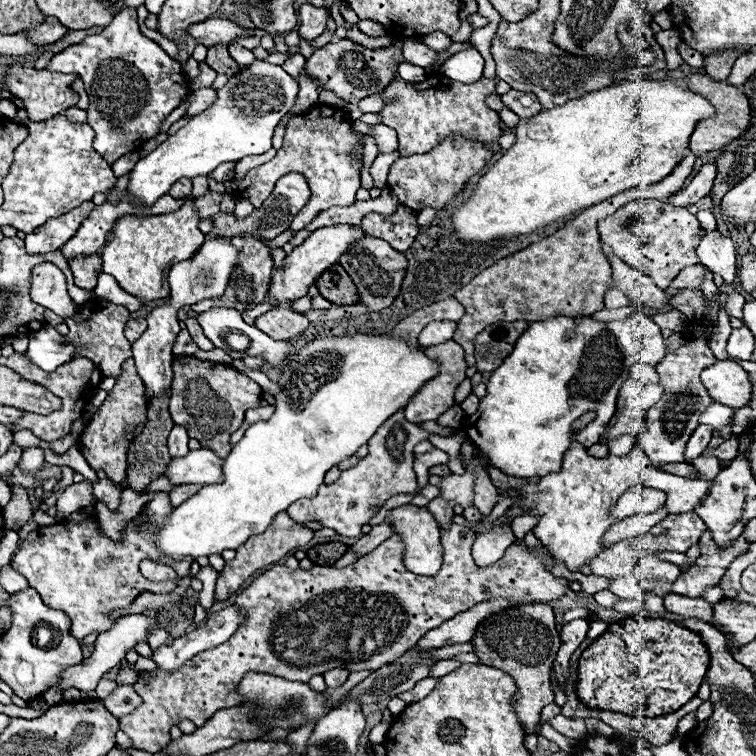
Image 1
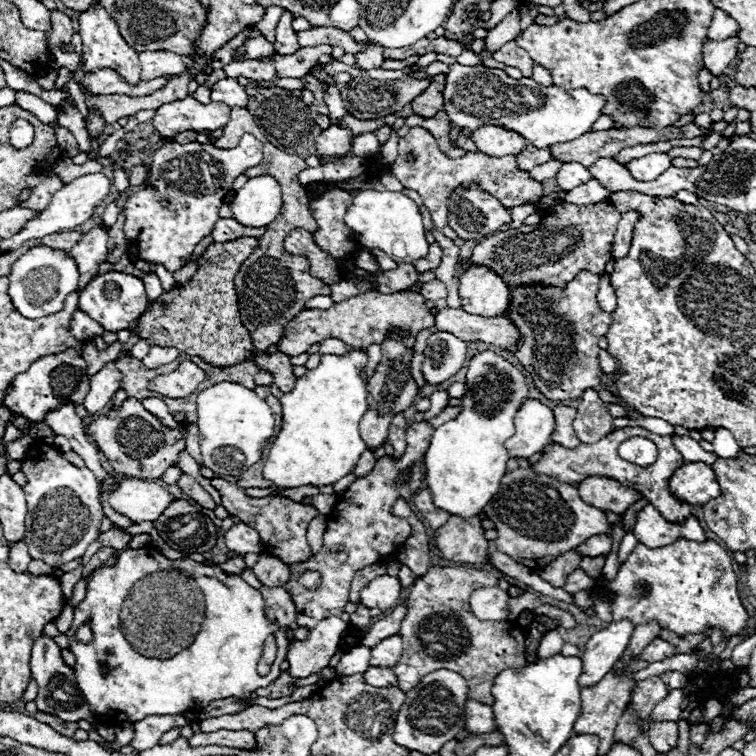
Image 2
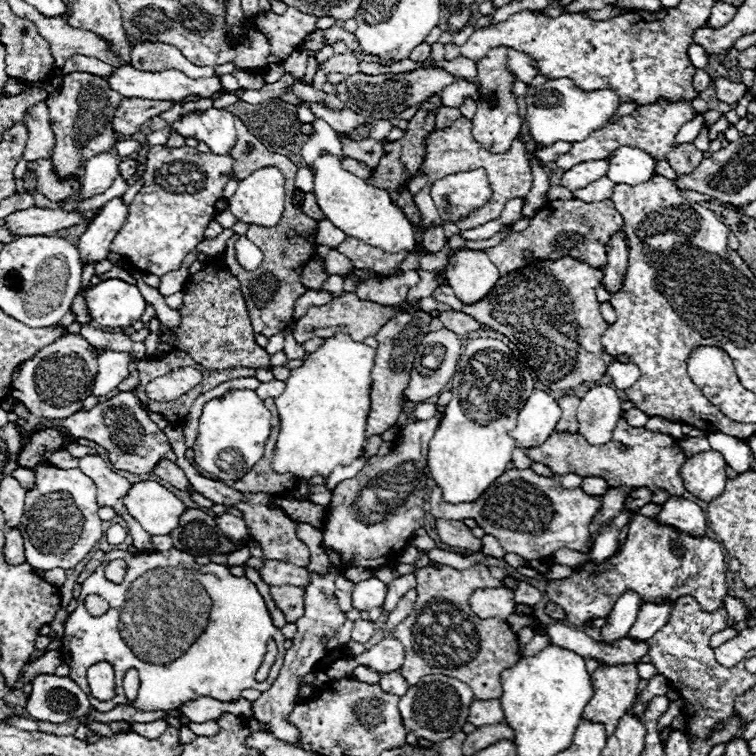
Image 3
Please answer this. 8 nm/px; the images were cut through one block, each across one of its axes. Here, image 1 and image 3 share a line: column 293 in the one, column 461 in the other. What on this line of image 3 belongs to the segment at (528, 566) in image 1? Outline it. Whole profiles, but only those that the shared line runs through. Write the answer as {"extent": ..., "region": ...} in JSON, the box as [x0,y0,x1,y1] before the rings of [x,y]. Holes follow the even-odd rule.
{"extent":[392,564,520,700],"region":[[[440,564],[438,568],[426,566],[422,570],[416,570],[414,576],[418,592],[414,610],[392,632],[392,636],[396,636],[406,648],[406,658],[400,668],[400,674],[404,676],[406,684],[414,686],[422,676],[438,672],[466,682],[472,688],[476,700],[500,698],[500,672],[504,668],[514,666],[520,660],[518,636],[510,630],[510,626],[504,620],[478,618],[470,610],[468,600],[474,590],[500,586],[502,582],[492,578],[488,568],[482,564],[476,564],[466,570],[456,570],[446,564]]]}

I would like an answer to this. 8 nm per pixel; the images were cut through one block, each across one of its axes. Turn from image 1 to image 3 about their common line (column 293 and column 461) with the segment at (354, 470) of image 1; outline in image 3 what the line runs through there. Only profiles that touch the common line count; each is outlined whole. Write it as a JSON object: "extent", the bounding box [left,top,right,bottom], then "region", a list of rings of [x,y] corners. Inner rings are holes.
{"extent":[430,470,602,560],"region":[[[506,470],[476,502],[470,504],[446,504],[440,500],[442,490],[436,486],[430,496],[430,514],[446,520],[474,518],[486,534],[492,534],[498,544],[524,560],[546,560],[558,548],[586,550],[590,538],[590,524],[594,514],[602,506],[602,498],[586,496],[582,488],[564,488],[554,478],[538,476],[534,470]]]}

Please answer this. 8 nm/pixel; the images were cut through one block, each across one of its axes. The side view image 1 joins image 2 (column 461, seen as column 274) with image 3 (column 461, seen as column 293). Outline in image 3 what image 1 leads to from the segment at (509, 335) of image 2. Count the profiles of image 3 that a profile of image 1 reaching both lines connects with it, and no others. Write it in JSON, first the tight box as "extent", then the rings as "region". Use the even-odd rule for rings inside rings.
{"extent":[438,310,488,338],"region":[[[458,310],[440,312],[438,318],[444,324],[444,328],[450,328],[452,332],[456,332],[458,338],[466,338],[474,330],[488,330],[484,324],[474,320],[470,314],[464,314],[464,312],[458,312]]]}

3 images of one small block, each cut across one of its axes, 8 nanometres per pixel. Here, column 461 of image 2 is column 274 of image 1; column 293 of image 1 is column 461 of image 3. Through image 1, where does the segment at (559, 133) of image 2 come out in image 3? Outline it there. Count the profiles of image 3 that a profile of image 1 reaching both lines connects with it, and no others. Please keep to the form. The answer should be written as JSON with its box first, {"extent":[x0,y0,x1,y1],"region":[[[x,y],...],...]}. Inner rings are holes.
{"extent":[440,78,480,108],"region":[[[458,78],[454,84],[450,84],[450,88],[444,88],[444,90],[440,92],[442,106],[448,106],[448,108],[460,108],[468,96],[470,96],[474,102],[480,100],[478,84],[466,80],[466,78]]]}

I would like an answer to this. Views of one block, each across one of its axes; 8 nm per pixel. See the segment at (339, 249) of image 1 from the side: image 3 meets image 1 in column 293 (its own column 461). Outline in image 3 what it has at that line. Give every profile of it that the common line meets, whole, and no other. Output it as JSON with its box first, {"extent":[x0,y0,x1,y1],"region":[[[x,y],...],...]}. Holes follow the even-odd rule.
{"extent":[448,250,500,304],"region":[[[460,250],[448,264],[448,284],[464,304],[476,304],[488,296],[500,276],[484,250]]]}

